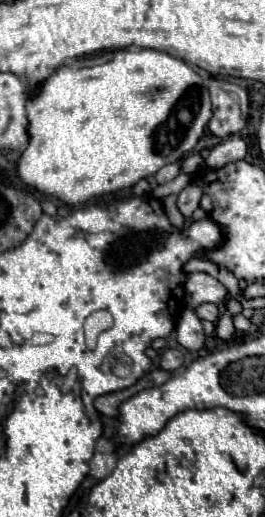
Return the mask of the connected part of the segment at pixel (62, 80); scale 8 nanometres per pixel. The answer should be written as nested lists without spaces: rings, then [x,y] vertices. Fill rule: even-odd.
[[[117,50],[111,54],[103,54],[103,56],[77,58],[77,60],[63,64],[61,68],[57,68],[41,84],[39,92],[27,96],[27,118],[29,118],[29,126],[27,126],[29,144],[17,160],[17,176],[21,178],[23,184],[27,184],[27,186],[31,186],[43,194],[49,194],[49,196],[53,196],[65,204],[71,204],[71,206],[81,206],[91,198],[131,188],[139,180],[153,176],[159,168],[173,164],[173,162],[179,162],[185,154],[189,154],[197,146],[197,142],[199,142],[199,138],[201,138],[201,134],[203,134],[203,130],[211,118],[211,100],[209,100],[209,90],[203,86],[201,76],[197,72],[193,72],[183,60],[173,58],[167,52],[159,52],[159,50],[137,50],[137,52],[135,50]]]

